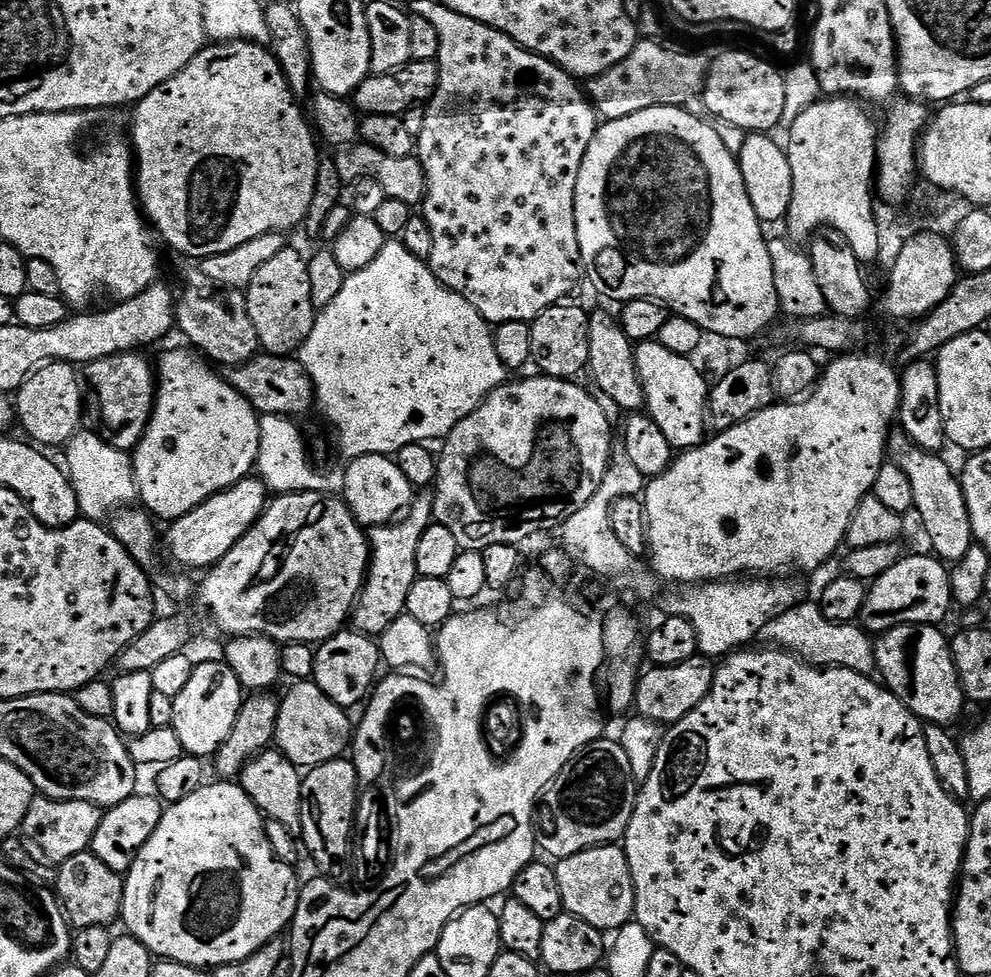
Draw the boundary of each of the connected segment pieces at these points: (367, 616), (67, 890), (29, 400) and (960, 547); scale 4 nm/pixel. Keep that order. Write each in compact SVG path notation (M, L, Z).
M424 490L413 499L408 511L395 522L383 524L367 533L370 545L368 575L364 578L364 586L356 598L354 609L354 628L357 632L373 638L394 622L394 618L405 615L406 597L410 595L410 586L416 581L416 563L418 562L418 542L422 534L434 523L434 495Z
M91 850L82 854L74 854L74 858L66 858L56 869L56 884L54 891L61 908L64 909L64 917L68 919L69 925L73 929L89 928L90 926L102 926L108 928L112 923L121 919L120 911L124 901L124 876L119 872L110 870L102 858L98 858Z
M49 362L36 369L14 396L14 412L18 424L28 431L27 439L37 445L67 445L80 424L80 380L71 364Z
M903 430L889 432L887 455L891 463L898 465L906 473L906 478L910 478L910 487L914 490L914 512L920 515L920 524L932 543L931 551L945 562L961 560L974 541L959 475L955 471L952 473L943 455L922 450Z

